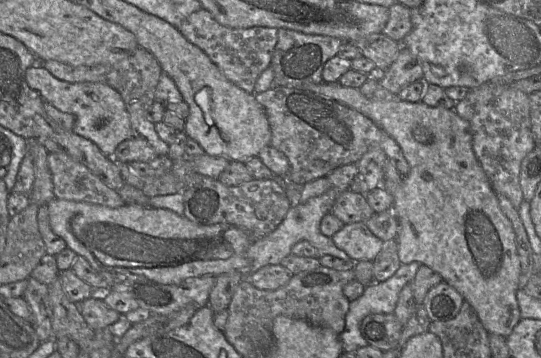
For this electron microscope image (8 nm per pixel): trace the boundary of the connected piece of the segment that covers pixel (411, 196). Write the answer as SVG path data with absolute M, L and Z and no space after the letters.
M338 82L303 84L299 89L311 91L358 111L397 142L409 165L408 175L403 177L392 195L393 213L398 220L397 250L400 263L406 265L418 262L440 274L443 282L454 287L474 309L489 334L507 338L521 320L516 298L520 261L515 233L474 154L468 121L452 109L430 107L422 102L405 102L395 96L389 100L368 99L359 89L345 87Z

